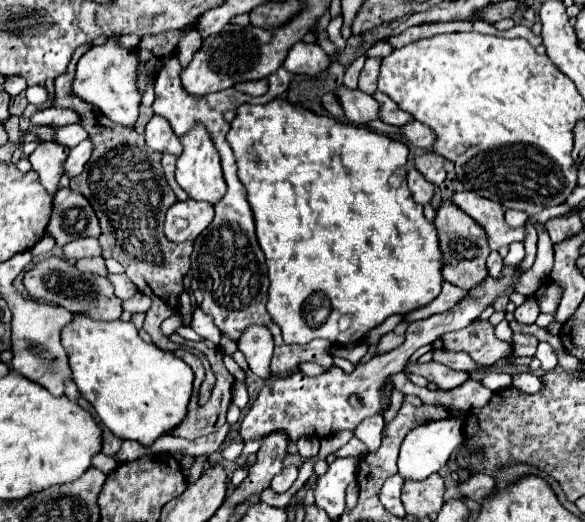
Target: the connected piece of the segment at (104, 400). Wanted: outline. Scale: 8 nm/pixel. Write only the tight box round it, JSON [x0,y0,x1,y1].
[61,316,193,446]

